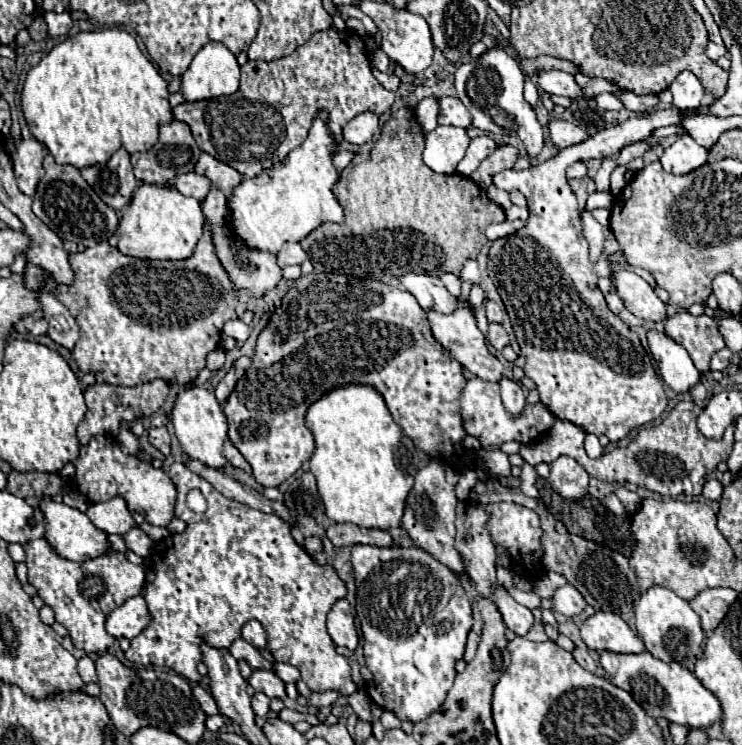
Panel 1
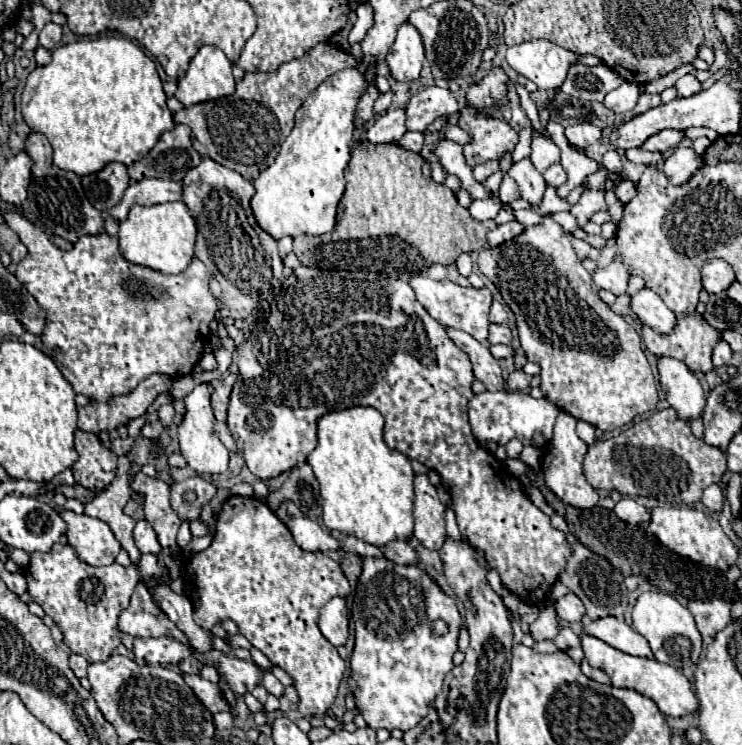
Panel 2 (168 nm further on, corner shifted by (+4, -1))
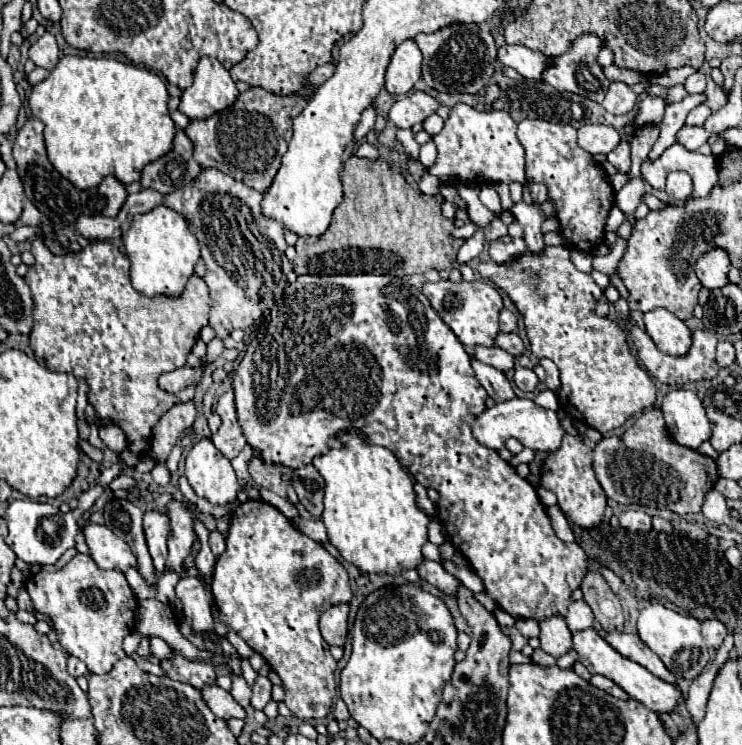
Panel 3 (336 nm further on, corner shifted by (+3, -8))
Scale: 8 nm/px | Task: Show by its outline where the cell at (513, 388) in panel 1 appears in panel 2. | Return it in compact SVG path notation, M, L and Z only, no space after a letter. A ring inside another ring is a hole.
M521 370L511 372L509 378L507 378L507 386L509 386L509 390L513 390L513 392L515 392L515 390L517 390L517 392L527 390L529 382L531 382L531 376L525 374L525 372L521 372Z

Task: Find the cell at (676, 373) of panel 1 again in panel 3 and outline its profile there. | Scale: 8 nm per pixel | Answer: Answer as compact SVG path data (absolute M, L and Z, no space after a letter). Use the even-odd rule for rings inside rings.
M672 389L664 397L662 413L666 417L666 427L674 435L674 441L688 449L698 449L712 435L704 405L692 391Z

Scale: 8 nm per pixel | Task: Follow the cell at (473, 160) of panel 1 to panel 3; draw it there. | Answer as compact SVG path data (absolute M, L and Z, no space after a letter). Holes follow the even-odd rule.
M432 113L432 115L428 115L426 119L424 119L424 131L428 133L428 135L436 135L436 133L440 133L440 129L444 127L444 121L436 115L436 113Z

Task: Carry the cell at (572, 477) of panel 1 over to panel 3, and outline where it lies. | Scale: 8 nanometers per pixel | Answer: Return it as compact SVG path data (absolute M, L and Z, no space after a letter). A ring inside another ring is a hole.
M564 435L562 447L546 459L542 471L542 487L550 489L558 497L558 505L562 507L564 515L568 515L572 523L580 529L594 529L602 523L602 515L606 509L606 493L600 487L592 469L592 449L584 441L572 435Z

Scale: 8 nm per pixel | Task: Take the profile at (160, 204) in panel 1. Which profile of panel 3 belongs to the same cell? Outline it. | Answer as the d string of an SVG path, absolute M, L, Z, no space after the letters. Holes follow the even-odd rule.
M164 205L134 217L128 233L124 235L124 249L132 263L132 287L146 297L180 297L186 281L194 275L196 261L200 259L198 241L188 231L184 217Z

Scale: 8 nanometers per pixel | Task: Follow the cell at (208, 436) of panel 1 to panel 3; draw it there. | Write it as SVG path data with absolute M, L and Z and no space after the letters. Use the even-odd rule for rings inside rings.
M210 439L198 441L192 447L192 451L188 453L188 457L186 457L186 479L192 485L194 493L198 497L208 499L212 505L234 503L238 493L240 493L240 483L236 479L236 473L234 473L230 461L224 459L224 455L220 455L220 451L216 451L216 447Z

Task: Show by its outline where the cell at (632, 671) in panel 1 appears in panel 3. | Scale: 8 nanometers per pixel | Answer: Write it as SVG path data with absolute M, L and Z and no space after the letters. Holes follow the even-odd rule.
M584 629L584 631L576 631L572 635L574 639L574 651L578 653L580 663L594 675L600 673L608 679L612 679L616 685L620 685L632 699L640 701L642 705L646 705L648 709L656 711L656 713L670 713L672 709L676 709L678 701L680 701L680 689L676 685L670 685L662 679L658 679L656 675L652 675L648 669L644 669L642 665L630 661L628 657L620 655L616 649L612 649L608 645L608 641L596 631L596 629Z

